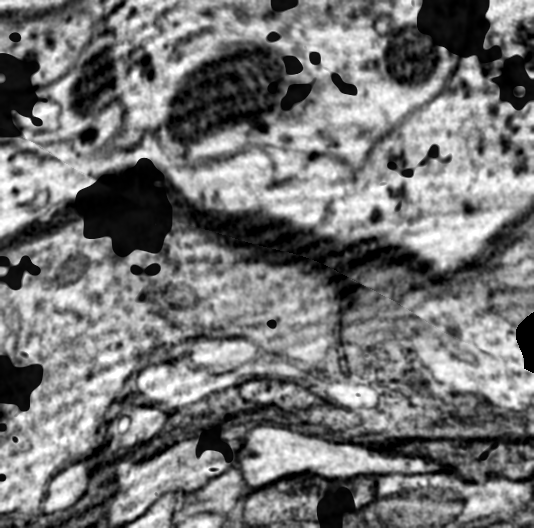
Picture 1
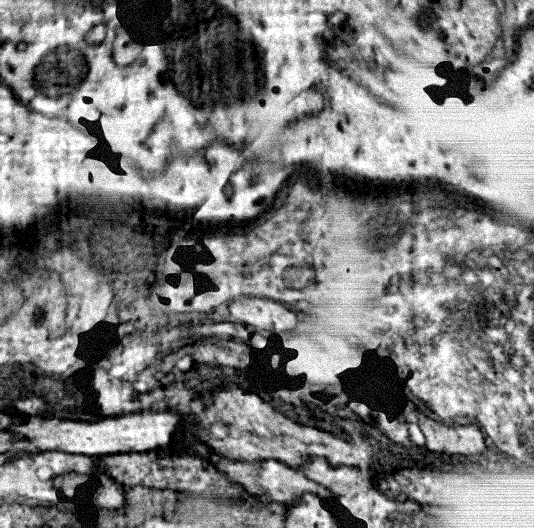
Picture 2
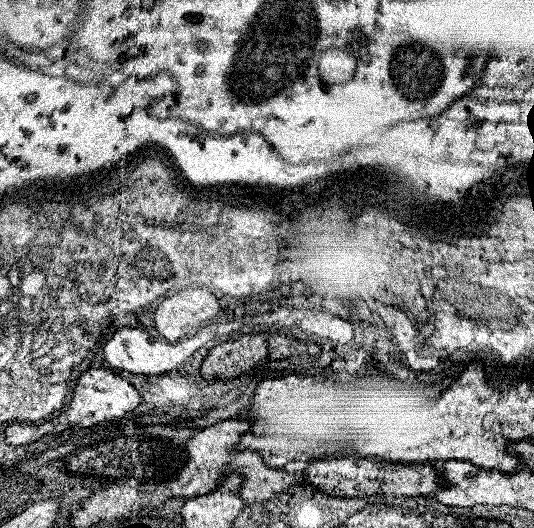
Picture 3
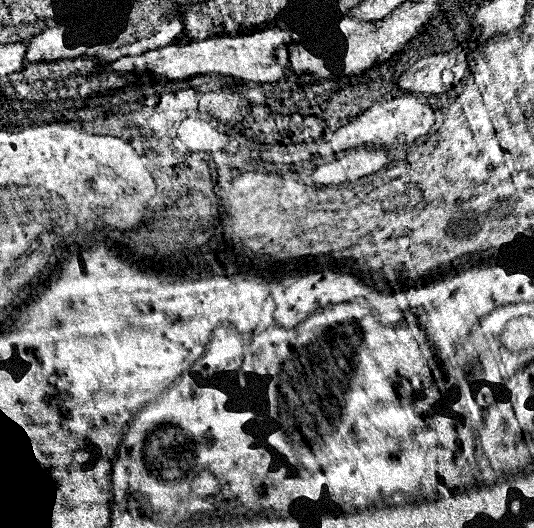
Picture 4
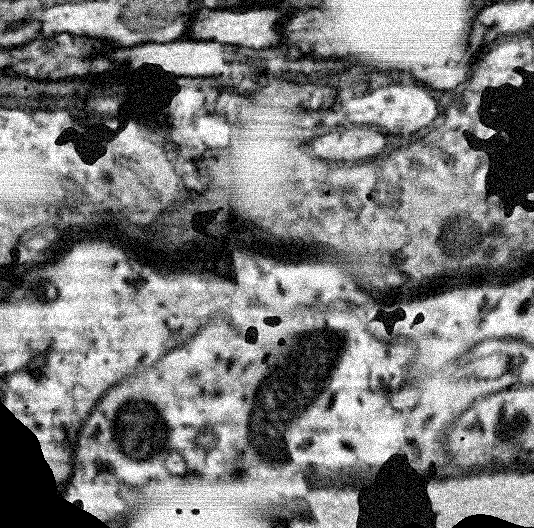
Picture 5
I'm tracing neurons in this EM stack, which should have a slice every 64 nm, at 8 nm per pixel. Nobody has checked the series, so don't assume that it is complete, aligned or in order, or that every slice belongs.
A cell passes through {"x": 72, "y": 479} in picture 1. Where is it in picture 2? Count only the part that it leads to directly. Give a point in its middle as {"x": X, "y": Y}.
{"x": 468, "y": 440}

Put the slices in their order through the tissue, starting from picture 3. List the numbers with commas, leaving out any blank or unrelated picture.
3, 2, 5, 4, 1

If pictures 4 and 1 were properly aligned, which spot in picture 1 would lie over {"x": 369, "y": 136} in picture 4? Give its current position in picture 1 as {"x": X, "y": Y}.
{"x": 205, "y": 376}

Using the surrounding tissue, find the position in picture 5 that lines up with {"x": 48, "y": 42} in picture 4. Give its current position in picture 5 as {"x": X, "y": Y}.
{"x": 78, "y": 16}

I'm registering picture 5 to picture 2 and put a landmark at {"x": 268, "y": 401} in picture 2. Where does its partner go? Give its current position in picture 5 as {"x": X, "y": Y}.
{"x": 336, "y": 60}

